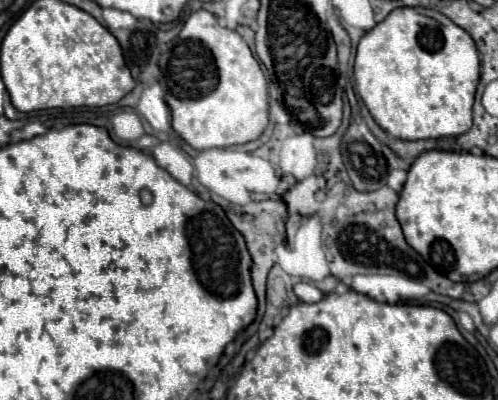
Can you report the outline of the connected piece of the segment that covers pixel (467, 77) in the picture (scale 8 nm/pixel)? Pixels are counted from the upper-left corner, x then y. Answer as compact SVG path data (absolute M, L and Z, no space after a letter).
M404 6L394 8L380 24L360 38L354 60L354 78L356 90L372 118L394 138L448 138L468 132L472 126L472 104L480 78L480 58L470 34L446 16L422 6Z

